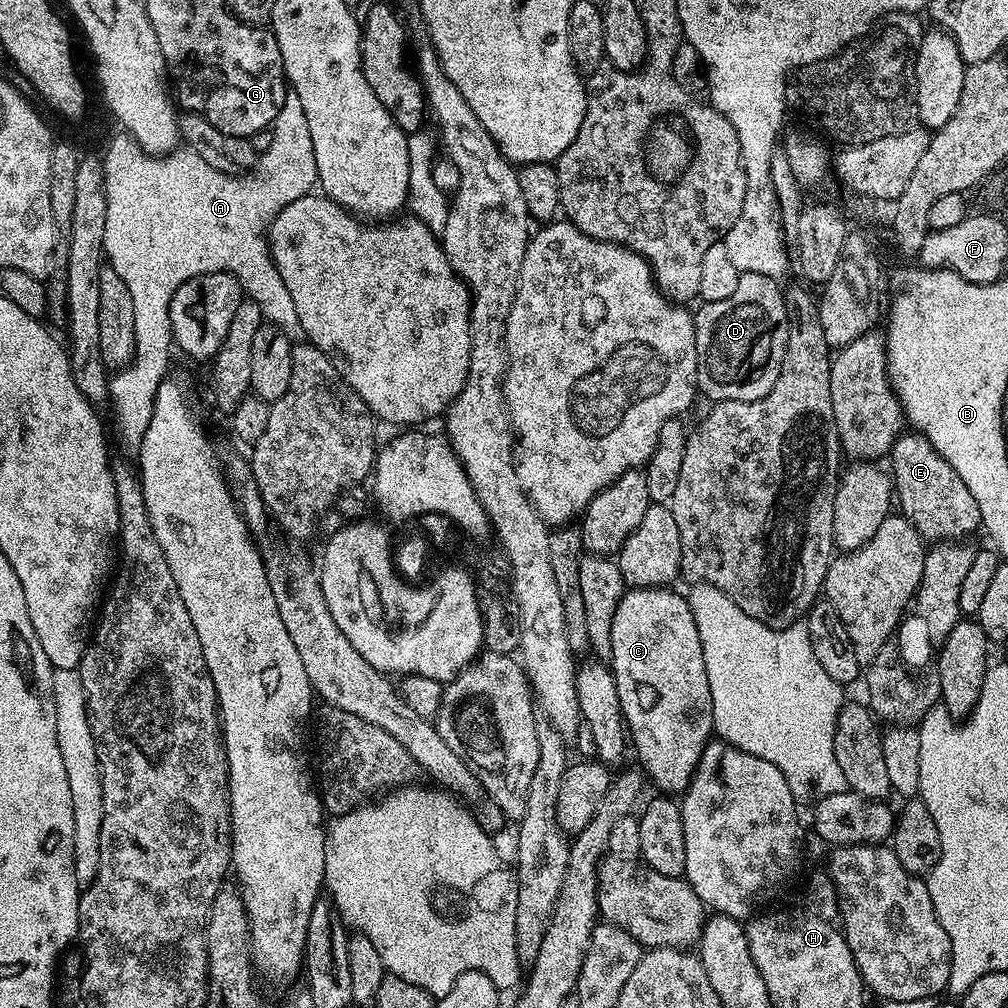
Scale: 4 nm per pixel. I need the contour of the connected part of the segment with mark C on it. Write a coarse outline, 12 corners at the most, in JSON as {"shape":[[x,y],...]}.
{"shape":[[625,591],[610,667],[645,777],[682,794],[713,739],[696,616]]}

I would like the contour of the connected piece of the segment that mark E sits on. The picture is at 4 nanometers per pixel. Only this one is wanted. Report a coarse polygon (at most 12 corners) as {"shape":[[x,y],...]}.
{"shape":[[923,434],[890,453],[899,511],[928,542],[981,527],[966,482]]}

